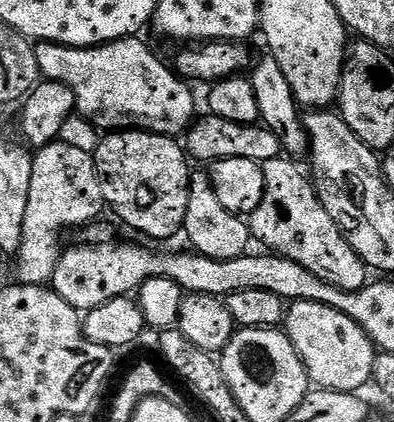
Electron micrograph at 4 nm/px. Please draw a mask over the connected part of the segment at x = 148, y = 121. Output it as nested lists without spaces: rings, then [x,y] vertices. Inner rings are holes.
[[[142,38],[118,39],[99,47],[66,47],[60,43],[35,43],[39,74],[46,82],[60,83],[73,89],[75,110],[103,133],[116,131],[152,131],[154,135],[179,137],[197,118],[192,84],[184,81],[142,43]]]

